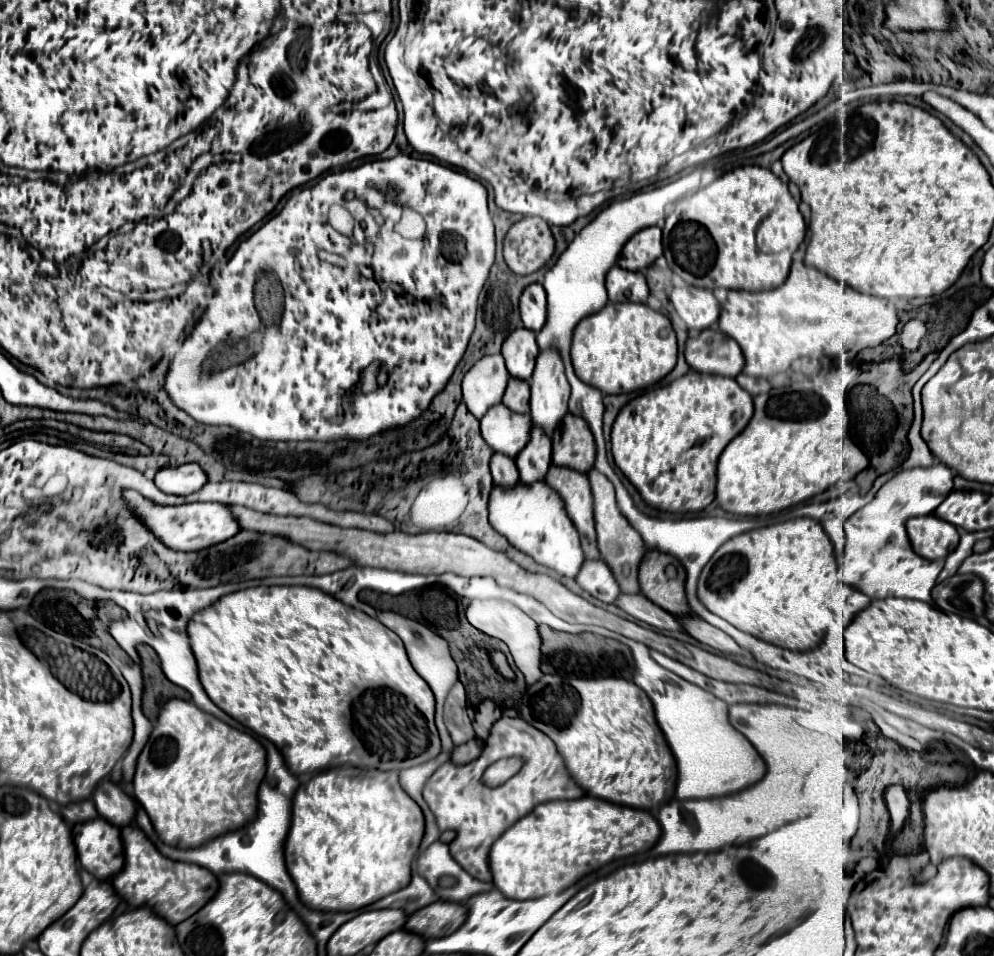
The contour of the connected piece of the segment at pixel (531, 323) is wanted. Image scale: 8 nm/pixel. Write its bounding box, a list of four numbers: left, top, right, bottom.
[520,284,546,332]

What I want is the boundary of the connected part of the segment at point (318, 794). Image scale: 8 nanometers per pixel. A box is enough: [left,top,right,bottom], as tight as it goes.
[286,768,424,912]

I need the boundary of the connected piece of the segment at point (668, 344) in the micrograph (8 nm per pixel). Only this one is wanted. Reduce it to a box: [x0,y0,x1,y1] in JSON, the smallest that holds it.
[572,302,678,394]

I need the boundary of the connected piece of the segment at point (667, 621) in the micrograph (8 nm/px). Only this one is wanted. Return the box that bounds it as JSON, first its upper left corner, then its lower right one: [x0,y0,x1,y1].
[614,594,678,630]

